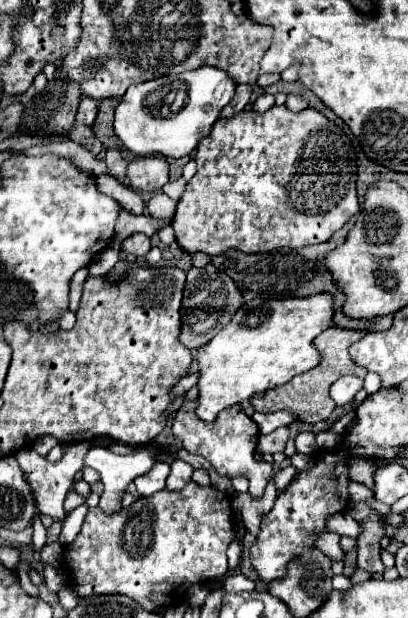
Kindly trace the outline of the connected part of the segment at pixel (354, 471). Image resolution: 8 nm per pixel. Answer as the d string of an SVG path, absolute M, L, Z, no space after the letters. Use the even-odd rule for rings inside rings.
M356 458L348 462L348 470L350 470L350 478L356 482L366 484L368 488L372 488L372 474L374 474L376 464L370 458Z

